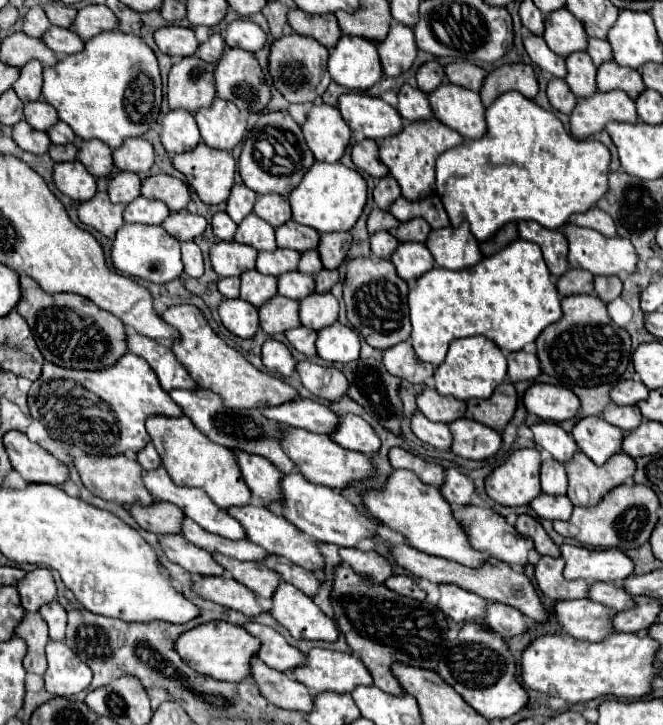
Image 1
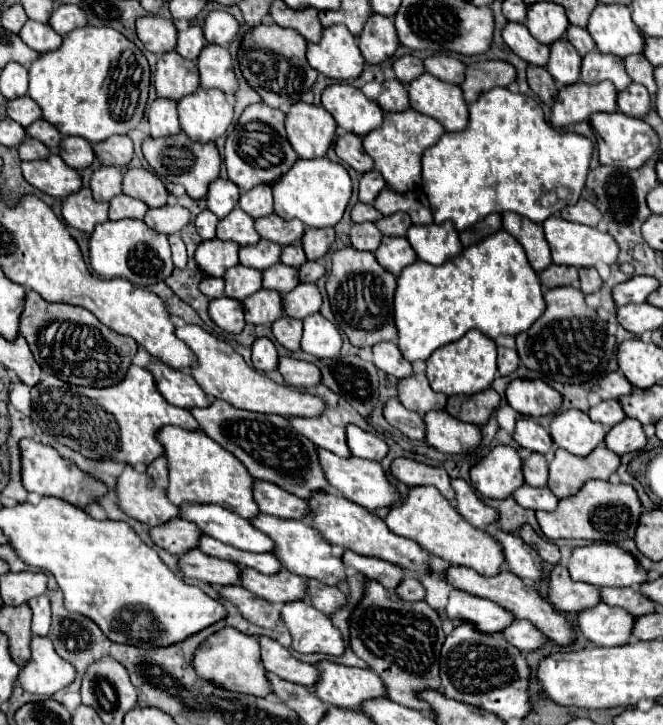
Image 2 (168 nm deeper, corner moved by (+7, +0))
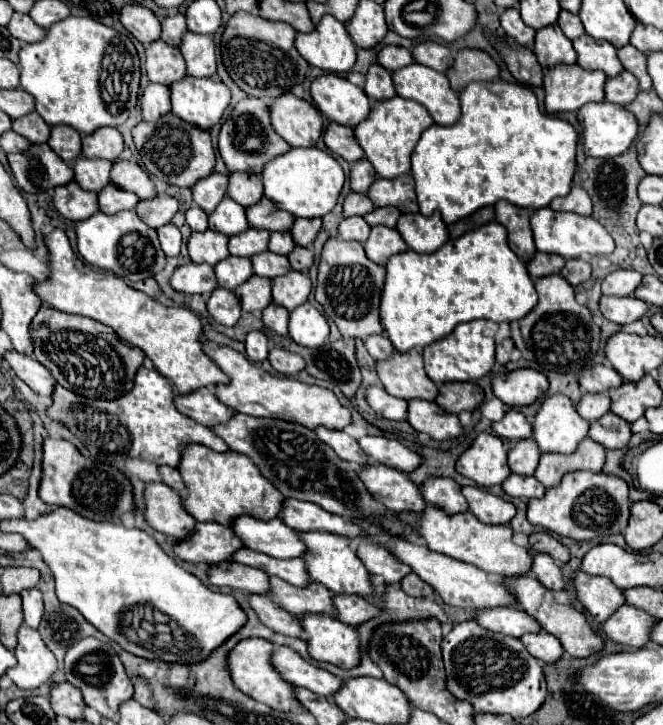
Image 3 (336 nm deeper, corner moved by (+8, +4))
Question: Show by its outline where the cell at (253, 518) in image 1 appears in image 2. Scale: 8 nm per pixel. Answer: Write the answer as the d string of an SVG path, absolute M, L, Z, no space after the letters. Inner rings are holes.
M259 513L251 519L251 525L263 531L273 541L275 545L273 555L283 563L287 571L293 571L299 577L317 579L319 583L325 583L325 585L337 585L339 581L345 579L341 557L331 555L331 545L309 523L299 521L299 519L279 519L267 513Z

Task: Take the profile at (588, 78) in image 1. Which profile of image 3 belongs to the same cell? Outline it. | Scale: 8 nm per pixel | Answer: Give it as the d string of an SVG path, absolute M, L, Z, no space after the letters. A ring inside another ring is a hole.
M550 25L536 31L532 51L536 53L538 63L542 67L552 67L558 63L576 63L576 51L572 47L572 41L560 31L558 25Z

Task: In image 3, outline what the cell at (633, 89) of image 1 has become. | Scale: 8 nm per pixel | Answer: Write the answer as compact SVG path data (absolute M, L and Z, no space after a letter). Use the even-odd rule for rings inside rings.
M582 35L572 41L574 49L578 53L578 65L588 71L604 71L608 77L620 75L622 63L618 61L616 47L612 47L608 41L592 39L590 35Z

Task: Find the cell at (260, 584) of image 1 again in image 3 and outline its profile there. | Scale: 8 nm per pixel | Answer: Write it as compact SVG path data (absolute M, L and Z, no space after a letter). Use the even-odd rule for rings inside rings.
M270 577L270 585L270 599L296 617L304 617L310 613L324 613L336 617L336 607L332 603L334 593L320 583L310 583L306 589L300 589L280 577Z

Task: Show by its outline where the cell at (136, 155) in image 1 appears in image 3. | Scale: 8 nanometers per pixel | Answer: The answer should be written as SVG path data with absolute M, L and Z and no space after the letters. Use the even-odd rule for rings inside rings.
M100 127L92 135L82 137L82 153L84 157L100 157L116 163L118 155L124 149L122 135L112 127Z

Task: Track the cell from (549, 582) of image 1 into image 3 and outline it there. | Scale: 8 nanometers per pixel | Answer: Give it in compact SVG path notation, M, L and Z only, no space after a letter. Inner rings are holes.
M584 571L576 575L576 595L598 623L610 619L618 611L618 607L626 603L624 591L618 589L610 579L592 577Z

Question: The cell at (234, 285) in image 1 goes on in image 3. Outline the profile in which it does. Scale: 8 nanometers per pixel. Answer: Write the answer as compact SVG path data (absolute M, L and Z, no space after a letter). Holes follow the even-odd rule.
M186 263L176 267L170 275L170 285L174 291L188 295L208 295L218 287L214 267L208 263Z

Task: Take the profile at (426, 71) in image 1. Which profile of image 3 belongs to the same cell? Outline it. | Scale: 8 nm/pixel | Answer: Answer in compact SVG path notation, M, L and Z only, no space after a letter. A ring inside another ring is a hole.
M386 45L378 51L378 63L382 67L386 67L388 71L394 71L394 69L400 69L400 67L406 67L410 65L414 59L412 59L412 53L406 49L406 47L398 47L398 45Z

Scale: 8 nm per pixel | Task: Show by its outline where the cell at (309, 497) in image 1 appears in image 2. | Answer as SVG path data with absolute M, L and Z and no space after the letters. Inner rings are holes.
M315 491L307 499L307 507L309 507L309 515L307 515L305 521L311 523L311 527L315 527L323 535L323 539L327 539L331 545L341 545L343 549L351 549L359 555L385 559L385 561L395 563L403 569L417 571L421 575L421 579L431 575L431 569L429 569L429 563L427 563L427 553L413 539L395 535L385 525L383 519L375 517L371 511L363 509L361 505L351 503L343 495L333 495L329 491Z

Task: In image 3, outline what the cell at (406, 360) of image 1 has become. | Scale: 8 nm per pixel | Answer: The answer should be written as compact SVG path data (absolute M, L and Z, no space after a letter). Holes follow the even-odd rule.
M372 335L364 341L364 345L374 359L386 359L388 355L394 353L394 347L386 335Z

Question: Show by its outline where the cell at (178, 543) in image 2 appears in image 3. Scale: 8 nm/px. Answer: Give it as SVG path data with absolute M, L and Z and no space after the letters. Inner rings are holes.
M198 523L196 533L174 545L176 555L188 563L218 565L222 561L232 561L232 555L244 547L230 527L220 527L220 523Z

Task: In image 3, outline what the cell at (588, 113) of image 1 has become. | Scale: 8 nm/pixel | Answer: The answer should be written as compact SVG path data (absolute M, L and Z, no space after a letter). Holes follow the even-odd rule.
M578 63L544 69L544 91L546 111L578 111L582 105L592 101L604 101L606 75L602 71L586 71Z

